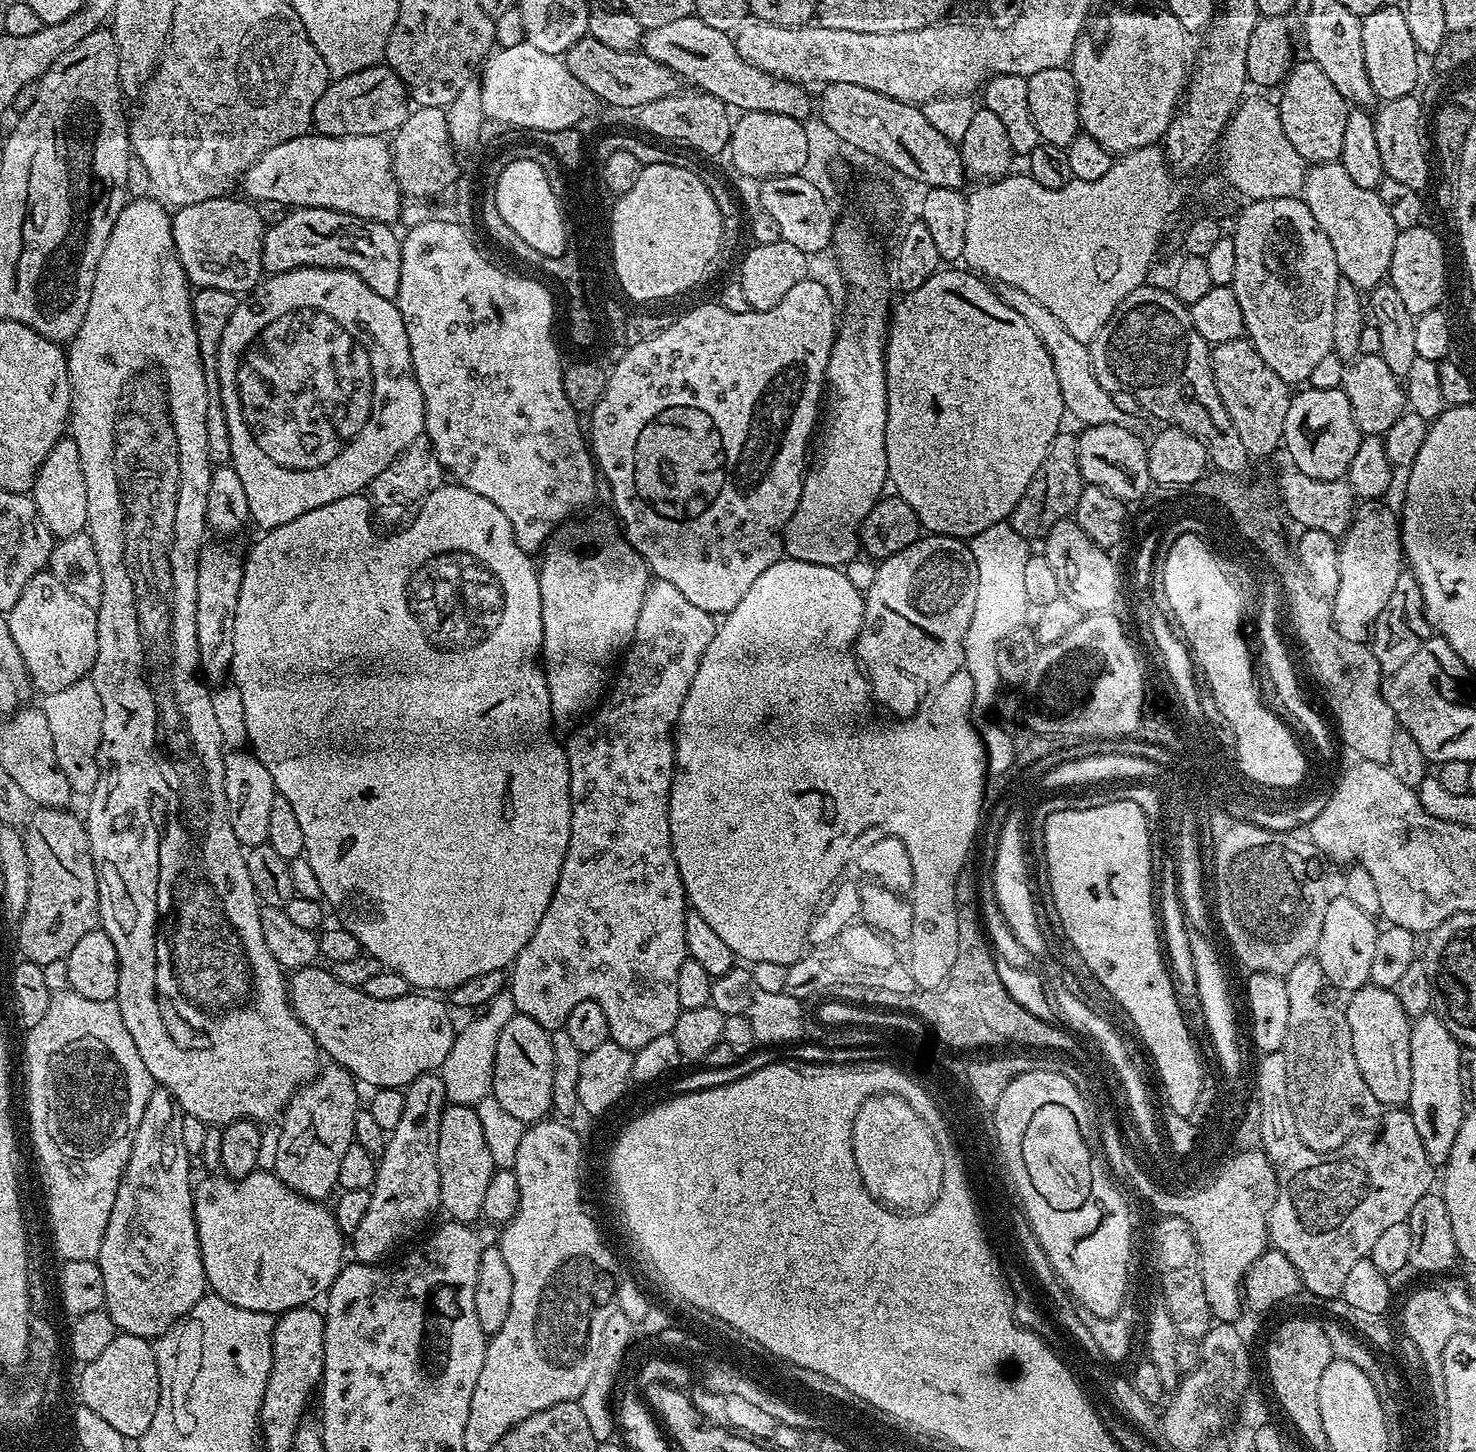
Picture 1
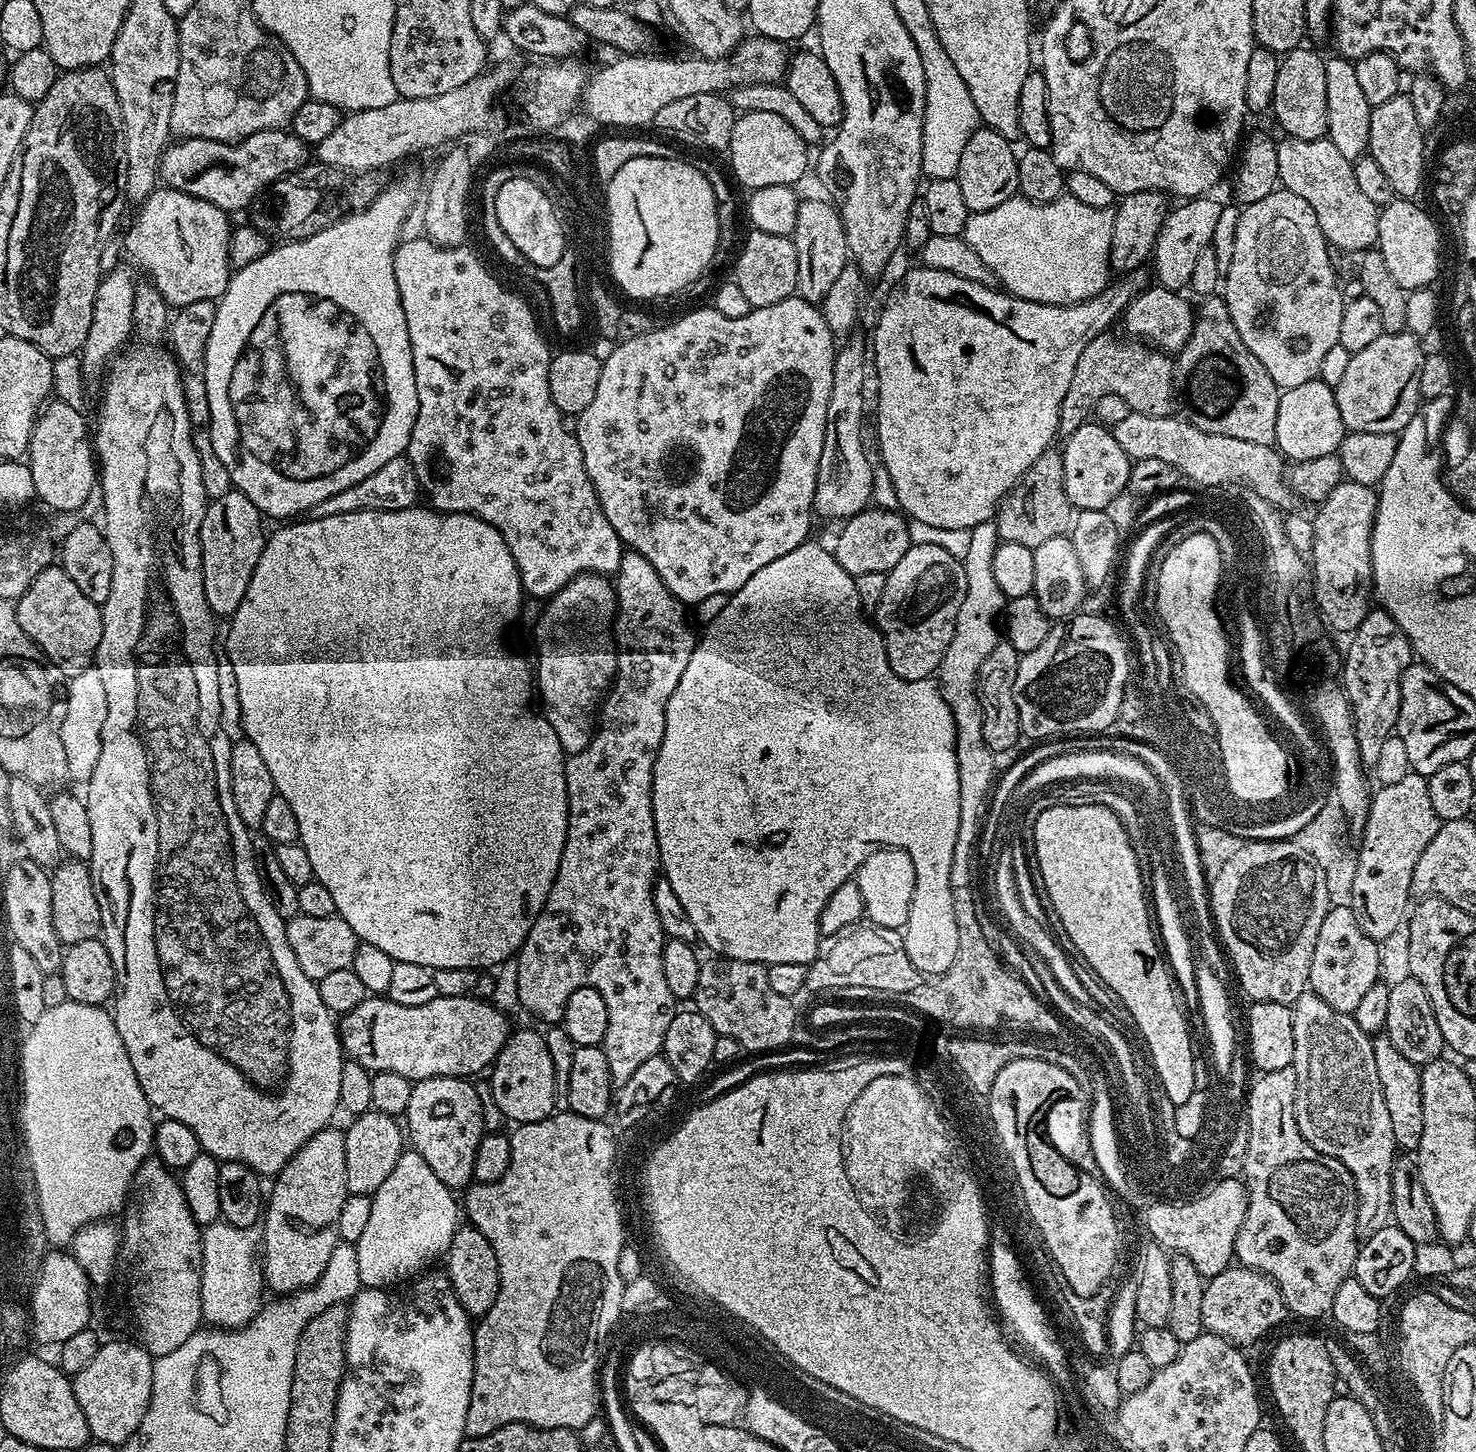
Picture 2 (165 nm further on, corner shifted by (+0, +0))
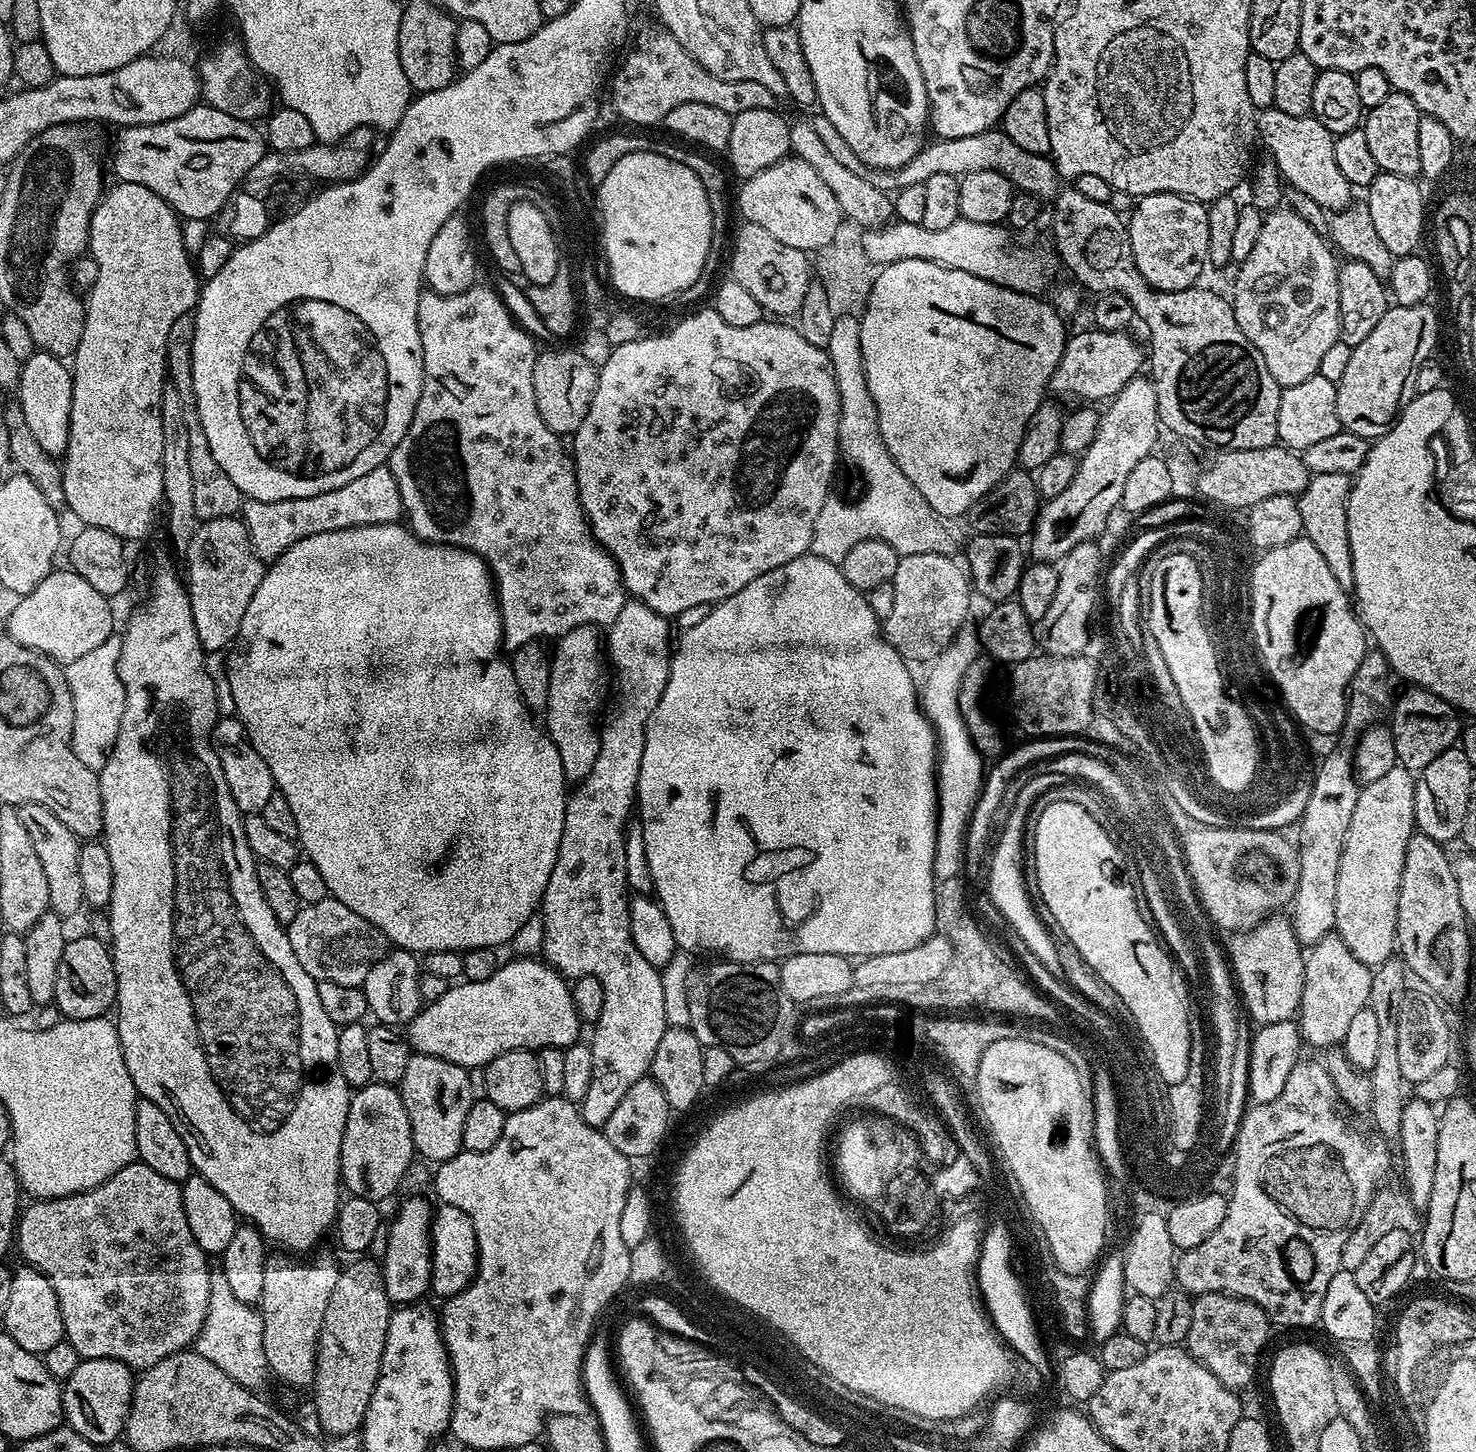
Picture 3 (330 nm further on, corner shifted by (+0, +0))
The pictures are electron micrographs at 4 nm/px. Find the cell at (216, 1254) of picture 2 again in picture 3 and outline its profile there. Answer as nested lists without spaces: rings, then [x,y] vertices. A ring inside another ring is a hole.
[[[222,1272],[213,1273],[211,1278],[210,1304],[207,1306],[203,1328],[199,1332],[194,1350],[234,1378],[239,1385],[258,1392],[270,1378],[266,1350],[262,1346],[263,1316],[251,1304],[234,1298]]]

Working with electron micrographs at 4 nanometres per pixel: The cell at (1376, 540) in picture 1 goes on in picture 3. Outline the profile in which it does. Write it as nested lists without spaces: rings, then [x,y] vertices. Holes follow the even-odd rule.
[[[1315,474],[1309,479],[1306,490],[1298,497],[1302,510],[1303,535],[1318,549],[1318,554],[1330,566],[1330,574],[1338,578],[1344,589],[1352,588],[1354,562],[1350,554],[1350,530],[1348,529],[1348,496],[1352,493],[1352,480],[1346,474]]]

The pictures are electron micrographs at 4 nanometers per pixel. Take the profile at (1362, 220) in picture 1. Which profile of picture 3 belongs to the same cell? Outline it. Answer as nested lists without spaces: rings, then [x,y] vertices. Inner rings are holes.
[[[1275,106],[1265,108],[1256,117],[1256,131],[1262,144],[1268,147],[1267,155],[1272,158],[1281,176],[1289,185],[1302,190],[1307,197],[1318,202],[1318,206],[1335,214],[1347,204],[1353,203],[1354,189],[1342,170],[1338,170],[1338,162],[1334,159],[1334,137],[1322,122],[1309,114],[1295,116],[1282,114]]]

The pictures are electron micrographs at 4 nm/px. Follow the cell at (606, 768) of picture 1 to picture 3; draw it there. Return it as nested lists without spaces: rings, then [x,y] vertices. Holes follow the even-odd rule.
[[[625,599],[618,618],[606,628],[606,656],[614,669],[614,692],[616,701],[607,709],[600,728],[600,753],[594,770],[584,780],[571,789],[568,805],[564,811],[564,829],[562,842],[558,846],[558,858],[554,870],[550,870],[550,882],[546,882],[542,901],[542,919],[544,922],[543,959],[551,964],[561,976],[575,978],[593,976],[602,982],[604,1005],[602,1014],[591,1029],[590,1043],[594,1054],[594,1075],[590,1077],[590,1086],[586,1098],[578,1102],[584,1121],[601,1130],[606,1126],[610,1113],[617,1108],[618,1102],[644,1076],[652,1071],[654,1053],[658,1051],[658,1041],[669,1028],[665,999],[662,996],[661,969],[655,968],[642,958],[631,938],[630,910],[628,902],[630,889],[626,878],[626,846],[624,832],[634,812],[638,774],[642,766],[642,750],[646,746],[648,720],[658,706],[658,698],[666,690],[666,682],[672,665],[673,645],[668,644],[669,617],[650,610],[640,600]]]

